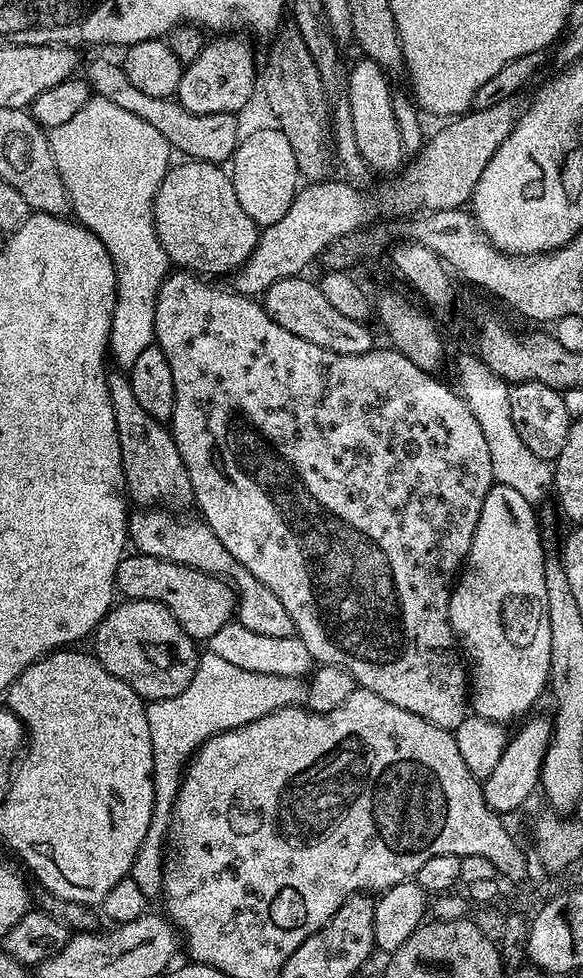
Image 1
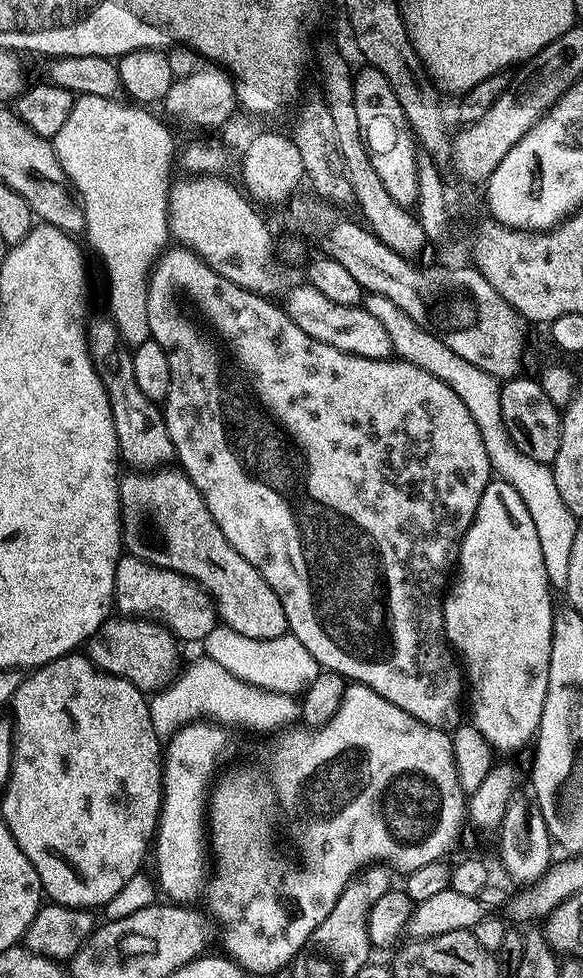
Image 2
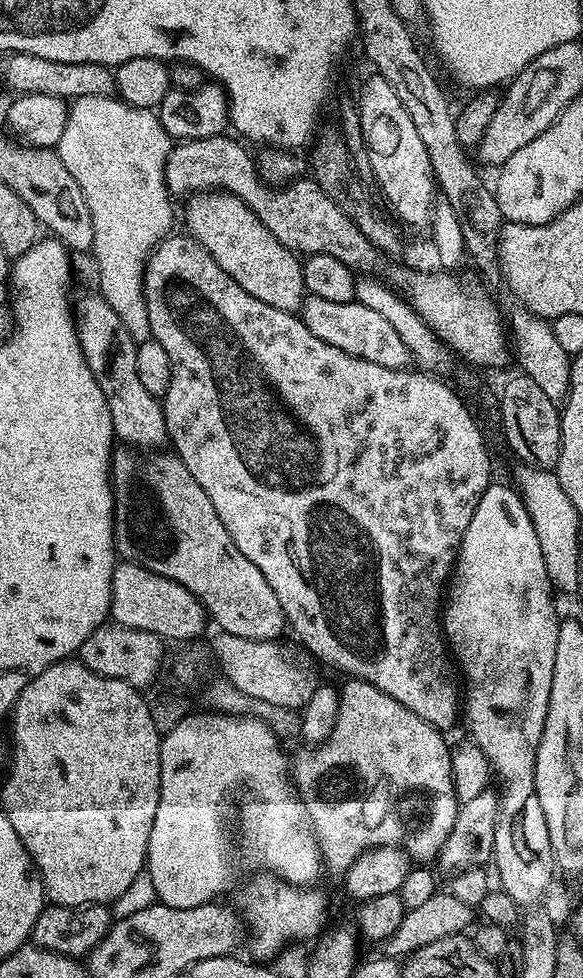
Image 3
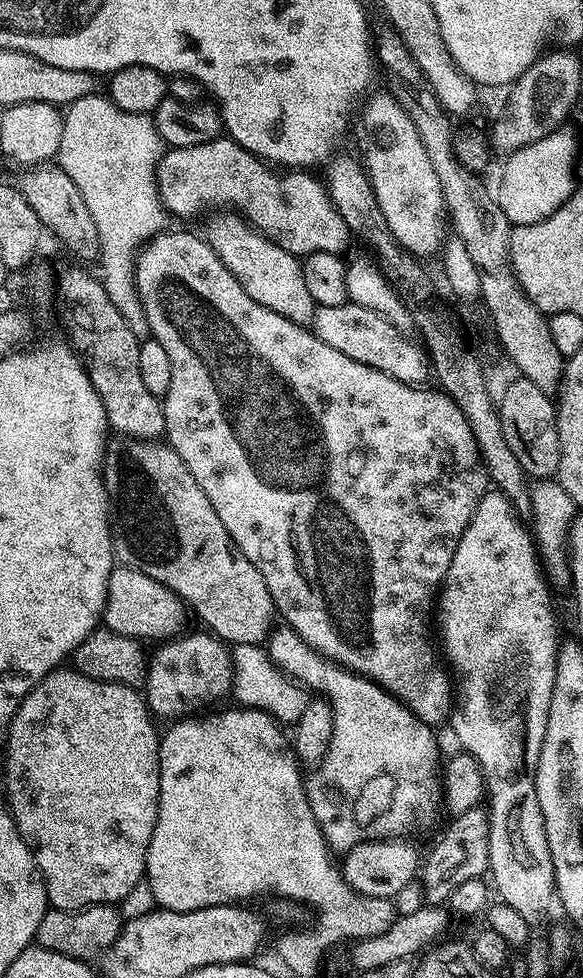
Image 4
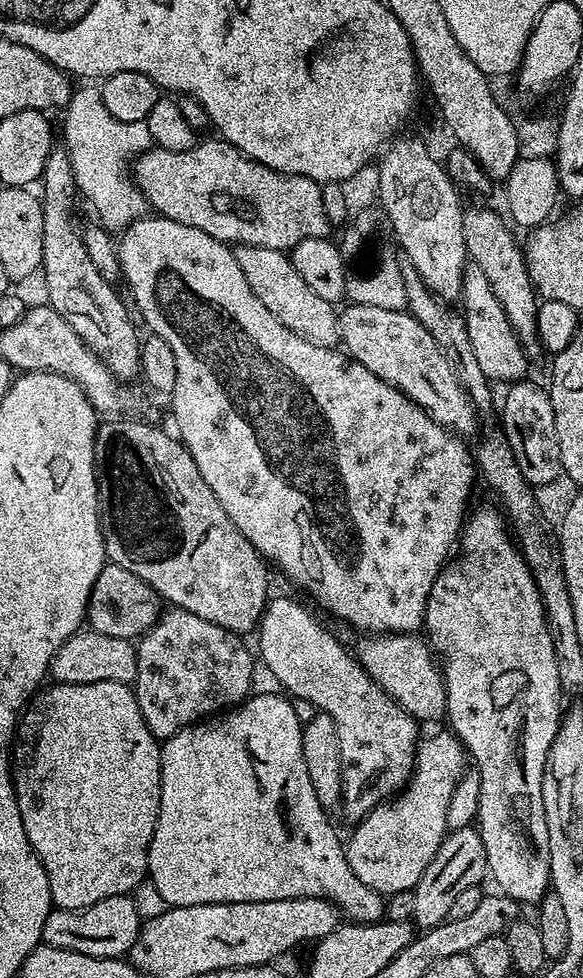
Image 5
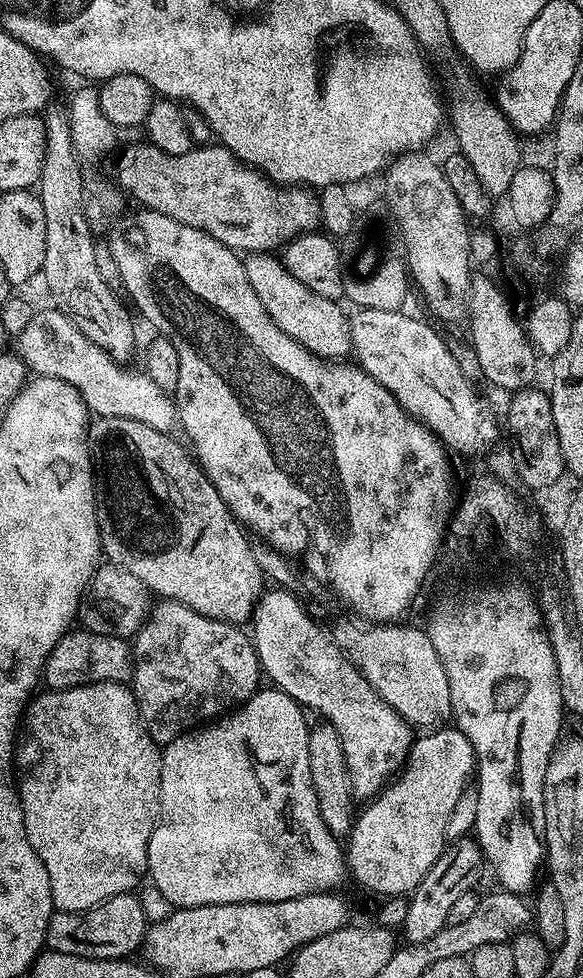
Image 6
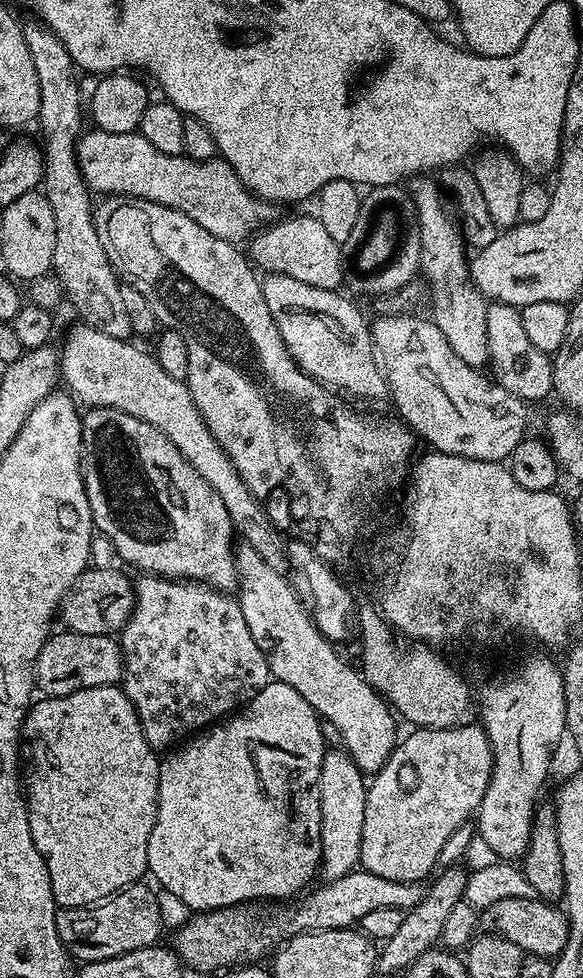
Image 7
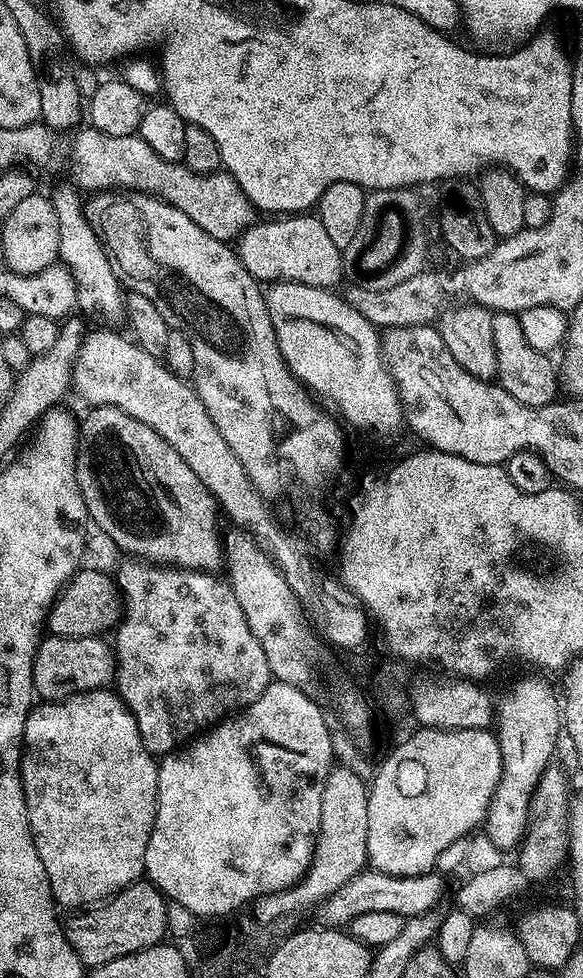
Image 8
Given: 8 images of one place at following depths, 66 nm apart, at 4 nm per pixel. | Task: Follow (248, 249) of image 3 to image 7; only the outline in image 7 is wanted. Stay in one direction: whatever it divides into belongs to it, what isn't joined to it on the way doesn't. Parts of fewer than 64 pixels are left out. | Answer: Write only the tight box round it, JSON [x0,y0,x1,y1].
[262,272,388,400]

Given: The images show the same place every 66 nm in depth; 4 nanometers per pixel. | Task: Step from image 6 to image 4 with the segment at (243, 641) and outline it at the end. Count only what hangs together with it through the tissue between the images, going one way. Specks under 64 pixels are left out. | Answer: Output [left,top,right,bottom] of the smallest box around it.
[142,630,233,722]

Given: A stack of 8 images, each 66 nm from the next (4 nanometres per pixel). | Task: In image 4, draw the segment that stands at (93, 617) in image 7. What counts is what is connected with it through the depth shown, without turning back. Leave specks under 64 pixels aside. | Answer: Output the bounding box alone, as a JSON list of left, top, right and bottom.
[102,567,186,642]

